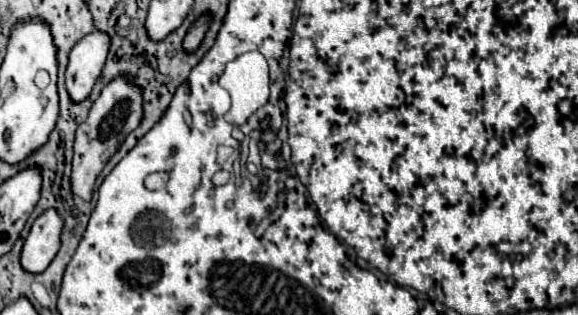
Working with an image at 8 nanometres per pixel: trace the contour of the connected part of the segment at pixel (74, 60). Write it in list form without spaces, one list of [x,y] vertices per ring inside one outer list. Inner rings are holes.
[[[94,30],[86,34],[70,52],[66,68],[66,88],[74,102],[82,102],[96,84],[100,70],[104,68],[110,48],[108,34]]]

